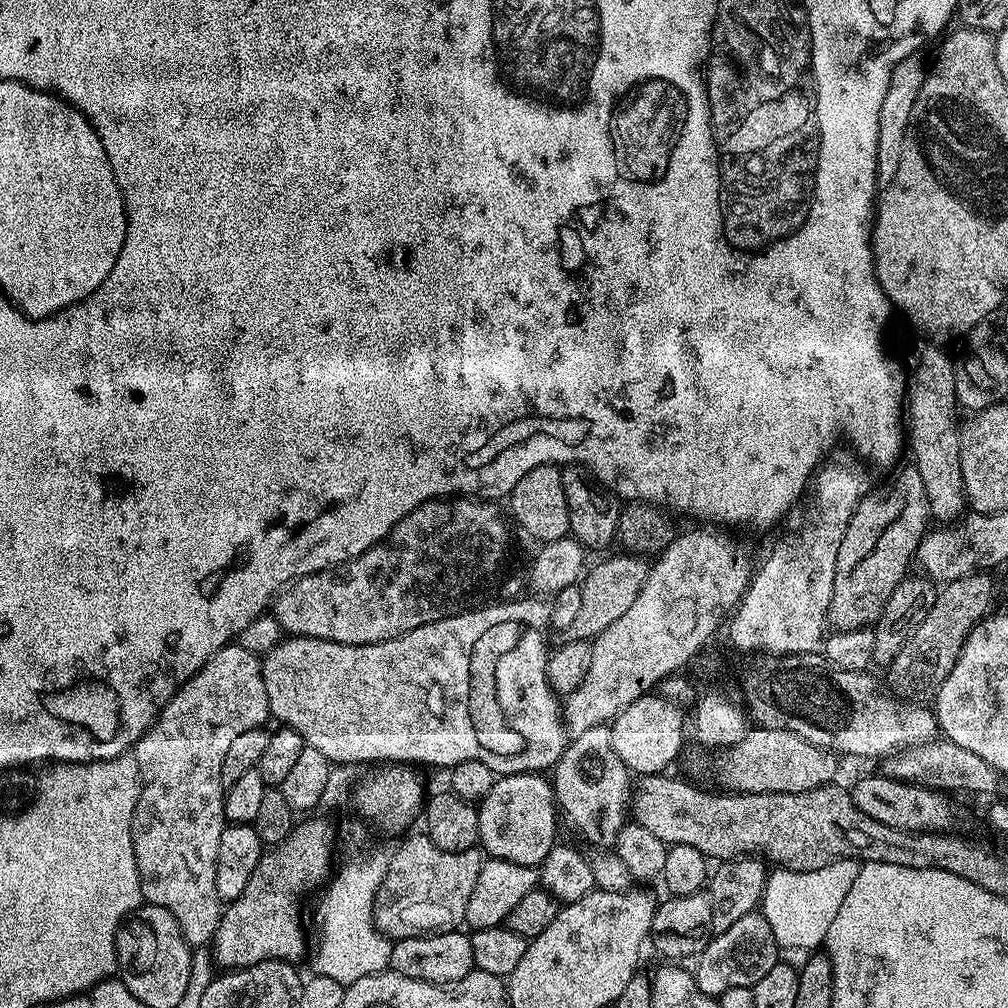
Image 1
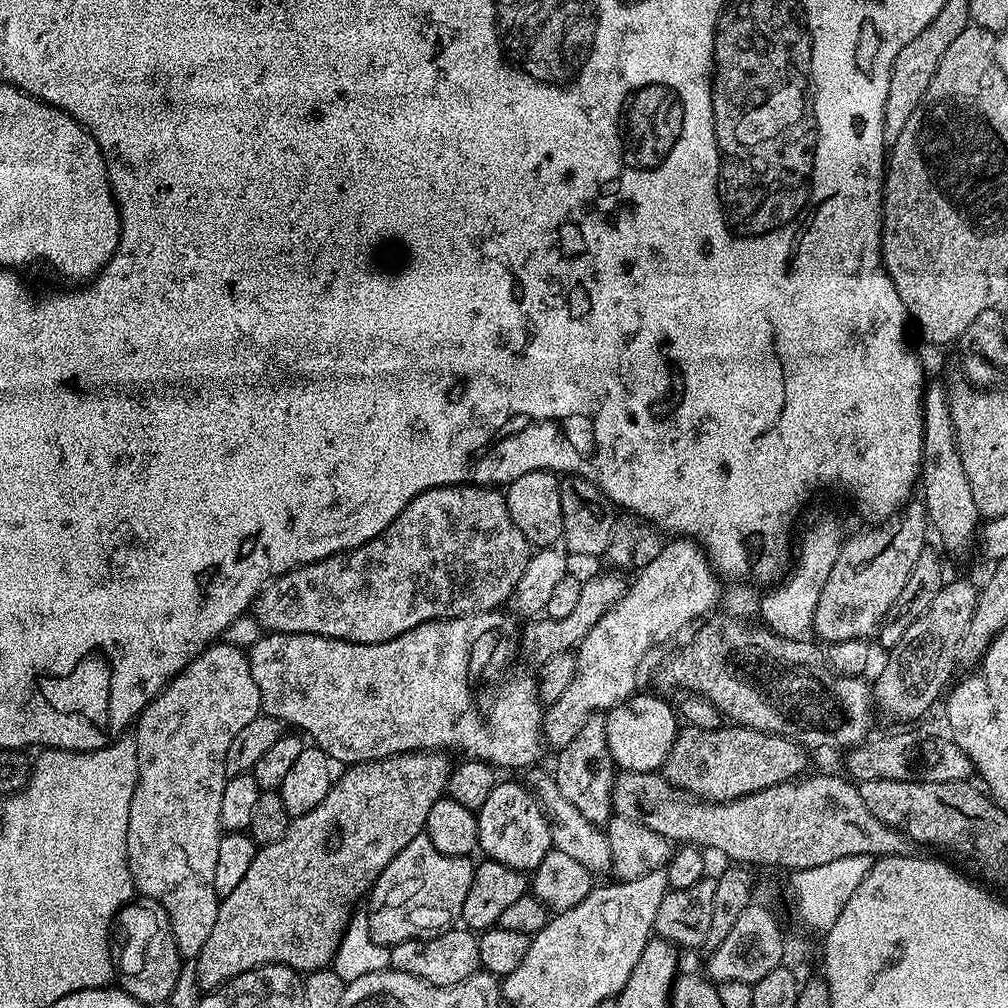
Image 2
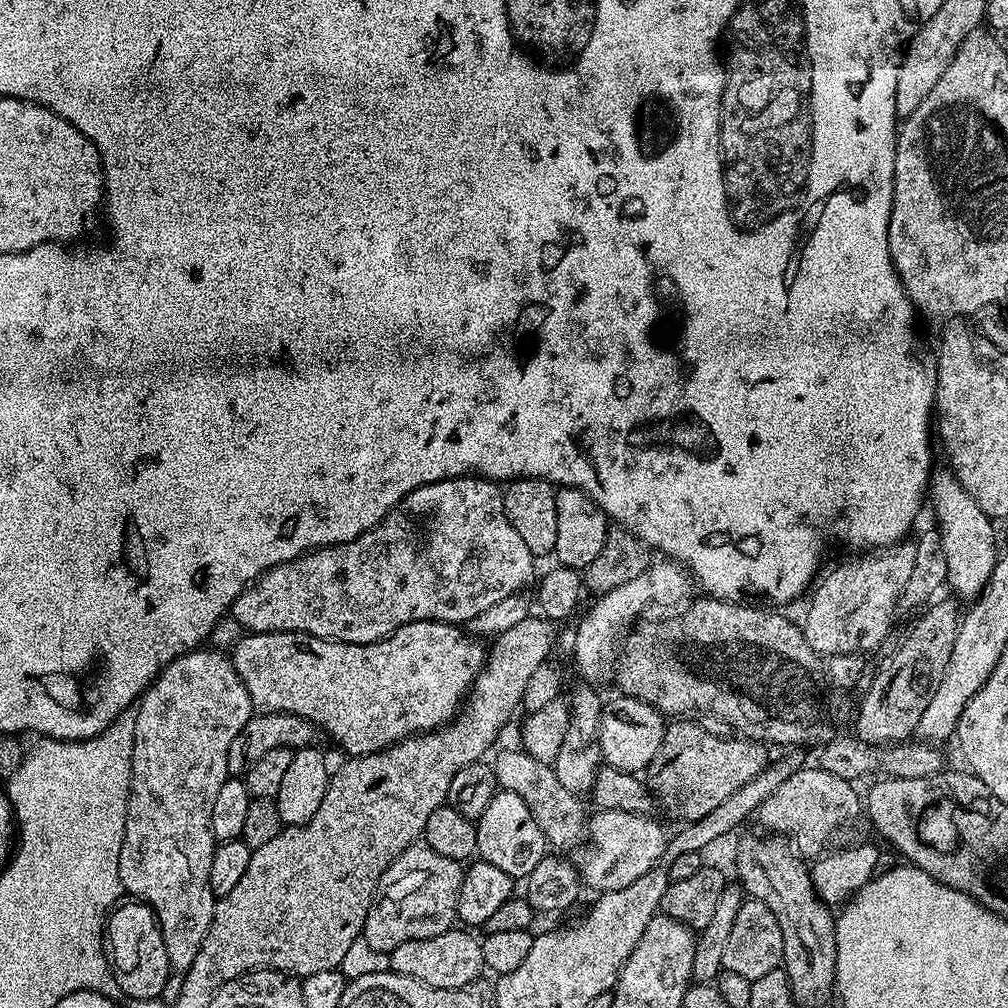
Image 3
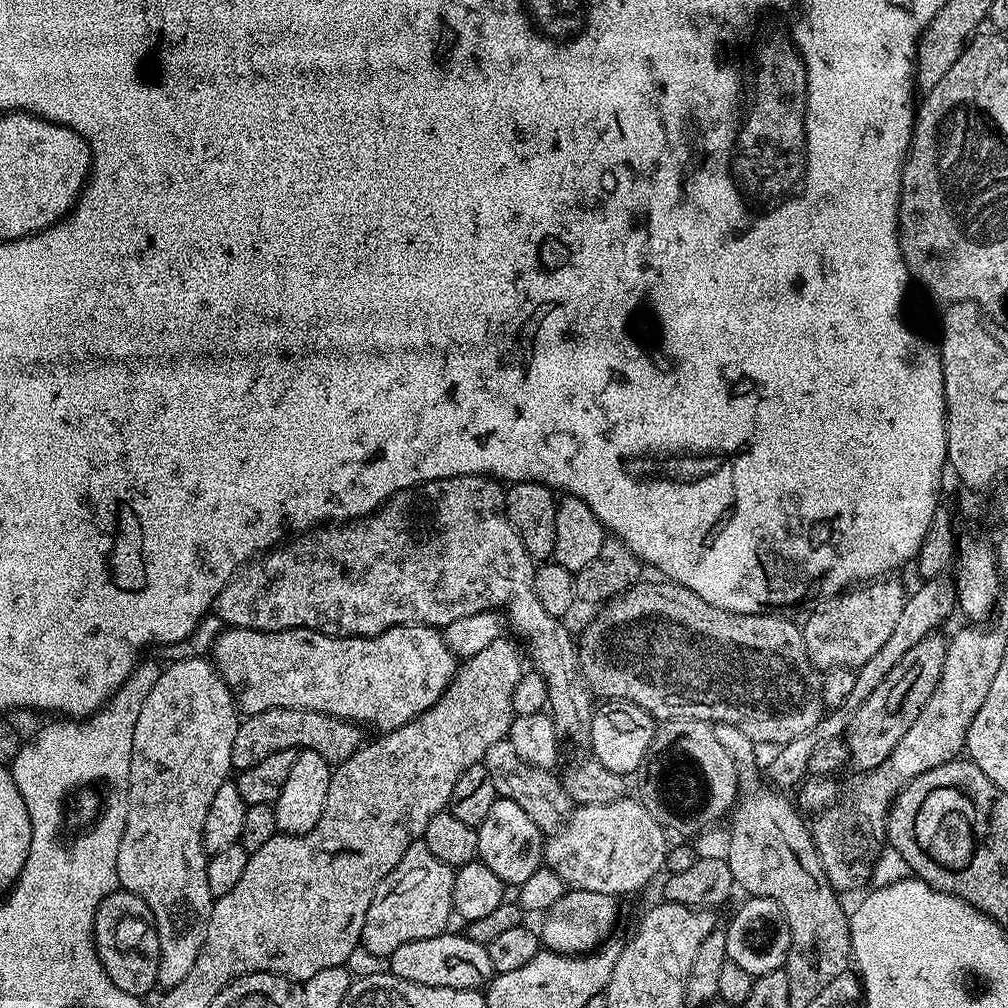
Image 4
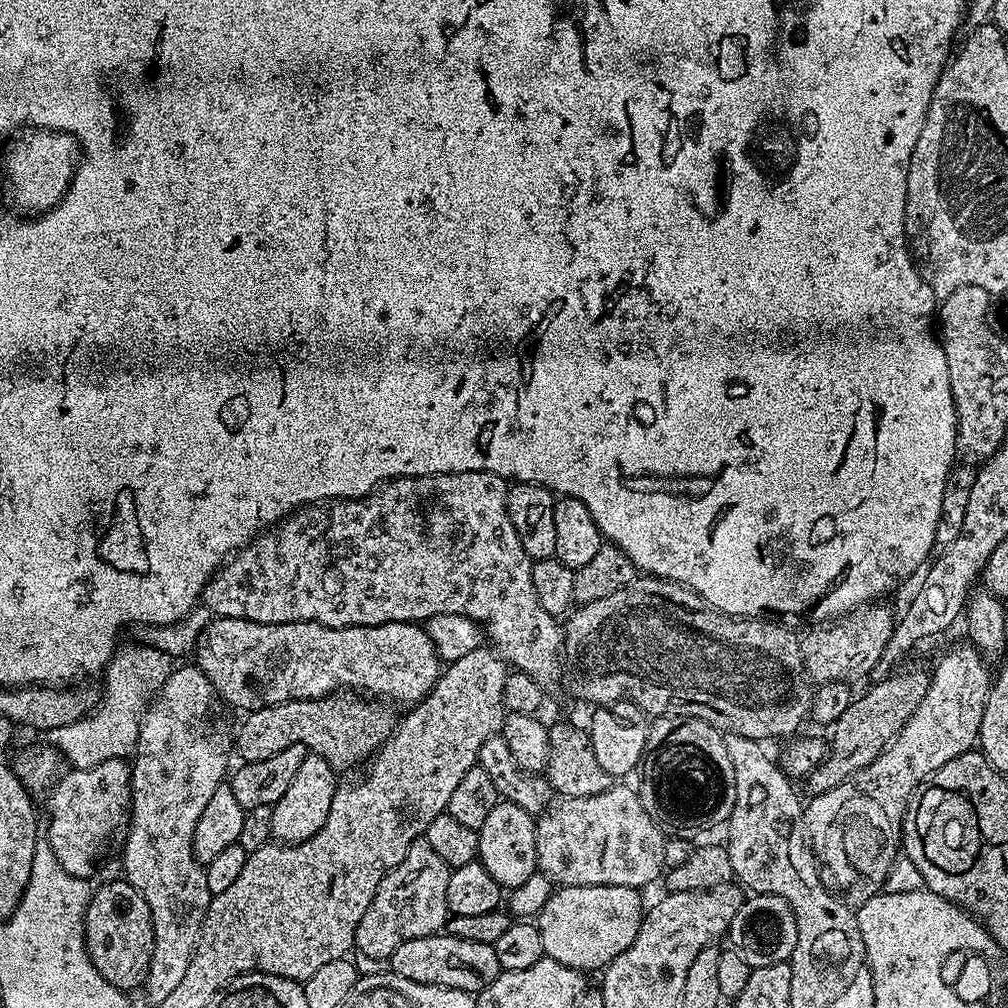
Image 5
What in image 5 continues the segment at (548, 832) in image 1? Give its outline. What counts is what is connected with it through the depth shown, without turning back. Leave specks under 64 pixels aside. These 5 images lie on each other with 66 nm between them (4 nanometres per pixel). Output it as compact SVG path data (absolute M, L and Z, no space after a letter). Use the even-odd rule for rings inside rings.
M497 802L494 810L490 810L486 822L482 822L478 831L480 834L478 859L482 866L486 866L486 870L490 870L490 878L494 878L494 882L498 882L501 889L511 890L522 886L522 882L526 882L526 878L530 878L538 870L536 866L536 820L533 813L522 810L522 806L517 804Z

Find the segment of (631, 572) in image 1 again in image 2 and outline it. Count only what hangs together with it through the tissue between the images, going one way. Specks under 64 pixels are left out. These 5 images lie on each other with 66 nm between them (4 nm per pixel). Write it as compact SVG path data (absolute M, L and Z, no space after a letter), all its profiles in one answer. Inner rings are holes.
M607 571L601 576L592 576L588 581L585 579L581 583L578 606L574 606L574 610L566 619L536 618L525 623L528 625L523 625L522 631L519 633L519 647L522 649L523 655L532 656L533 665L545 664L554 654L572 652L580 641L586 638L586 634L590 634L594 622L598 622L598 618L602 618L602 614L606 614L606 610L610 610L624 596L626 591L625 577L615 571Z

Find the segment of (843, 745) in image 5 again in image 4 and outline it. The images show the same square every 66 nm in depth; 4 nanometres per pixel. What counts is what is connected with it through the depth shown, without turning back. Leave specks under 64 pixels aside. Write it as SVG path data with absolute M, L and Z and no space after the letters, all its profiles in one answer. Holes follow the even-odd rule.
M932 633L906 652L893 670L886 674L865 702L855 711L844 735L848 747L849 765L866 774L876 771L888 760L894 746L902 740L922 707L929 701L941 680L942 666L946 662L948 640Z

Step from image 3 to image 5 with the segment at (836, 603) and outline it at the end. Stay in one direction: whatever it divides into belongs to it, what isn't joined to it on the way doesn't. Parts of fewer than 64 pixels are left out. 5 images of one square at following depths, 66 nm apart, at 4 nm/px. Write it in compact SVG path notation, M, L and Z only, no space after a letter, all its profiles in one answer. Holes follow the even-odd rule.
M884 602L865 604L845 616L834 620L817 623L808 633L803 633L800 649L804 659L804 671L809 681L825 680L855 681L855 676L867 677L873 666L882 658L882 650L886 650L886 642L890 642L894 627L894 612Z

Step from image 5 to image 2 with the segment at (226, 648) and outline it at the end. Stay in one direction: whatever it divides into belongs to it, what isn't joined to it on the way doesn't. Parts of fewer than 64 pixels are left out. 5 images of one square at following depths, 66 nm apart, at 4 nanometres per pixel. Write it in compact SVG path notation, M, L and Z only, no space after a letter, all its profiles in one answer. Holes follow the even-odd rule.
M493 610L490 612L481 612L476 613L470 616L455 616L449 620L428 620L425 624L419 624L414 626L414 630L410 630L406 634L402 634L398 638L393 640L387 640L381 644L352 644L348 640L331 640L325 636L315 636L314 634L298 634L297 632L273 632L271 634L266 634L261 637L261 640L257 642L255 646L250 649L247 649L246 655L248 658L248 665L250 666L250 674L254 674L254 682L258 682L258 690L260 691L260 703L262 705L263 715L272 716L274 719L283 722L285 725L291 726L293 724L296 729L299 730L305 737L313 736L315 747L321 748L322 751L328 756L329 761L335 762L337 765L340 763L340 766L351 766L354 764L365 764L371 760L381 760L382 758L390 758L391 756L401 756L404 752L435 752L437 750L449 750L448 748L461 748L464 752L463 755L466 755L470 758L475 758L478 760L487 760L490 764L495 767L502 768L520 768L526 766L525 768L535 765L539 760L537 760L541 754L542 750L544 751L543 743L543 713L544 708L542 701L539 697L539 692L536 686L535 677L529 676L527 679L524 675L520 674L517 676L516 673L512 672L514 666L514 660L520 650L519 647L519 633L520 626L519 623L509 614L502 614L503 612L498 610ZM484 686L490 686L492 692L486 694L481 694Z

